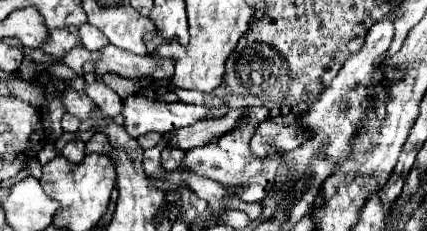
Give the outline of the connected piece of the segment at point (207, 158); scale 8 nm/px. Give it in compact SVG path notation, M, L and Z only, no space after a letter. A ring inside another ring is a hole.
M249 107L249 111L251 111L251 123L247 123L247 127L239 127L239 131L231 131L231 135L223 135L223 139L187 151L181 163L181 171L193 171L197 175L205 175L213 179L223 187L227 187L229 191L235 191L235 195L245 203L263 201L273 191L277 167L281 165L281 157L283 157L281 151L275 151L267 157L257 157L251 153L249 141L255 129L259 127L259 123L269 119L269 111L267 107Z

